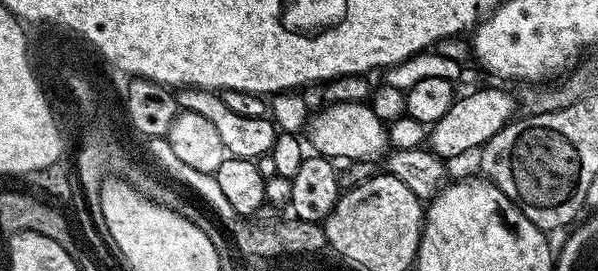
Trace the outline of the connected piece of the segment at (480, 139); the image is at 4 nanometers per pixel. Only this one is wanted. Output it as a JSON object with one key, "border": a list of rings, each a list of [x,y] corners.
{"border":[[[478,88],[474,96],[462,96],[453,101],[450,112],[442,116],[442,120],[431,123],[430,133],[426,139],[427,145],[440,158],[451,160],[460,158],[463,154],[479,151],[491,138],[497,134],[507,122],[513,121],[518,110],[518,102],[504,90],[484,90]]]}

